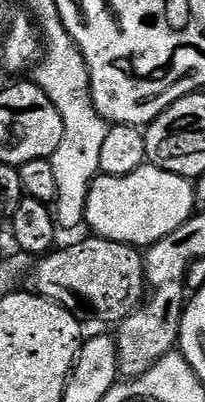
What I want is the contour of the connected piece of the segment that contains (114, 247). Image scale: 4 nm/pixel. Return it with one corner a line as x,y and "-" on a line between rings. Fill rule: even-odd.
99,238
91,239
84,240
81,244
72,244
69,248
57,247
42,256
30,272
31,291
37,296
45,296
55,304
60,304
67,312
74,312
80,318
93,316
96,320
122,321
131,312
135,312
146,299
148,279
144,273
144,256
141,249
133,248
131,244

